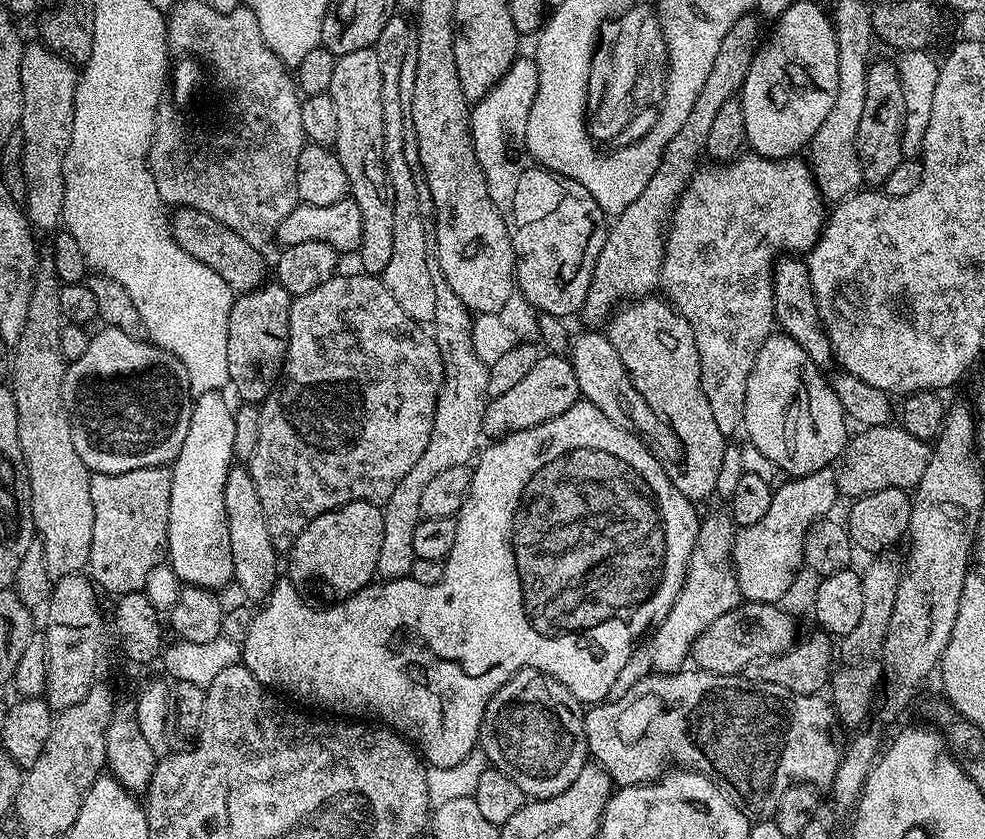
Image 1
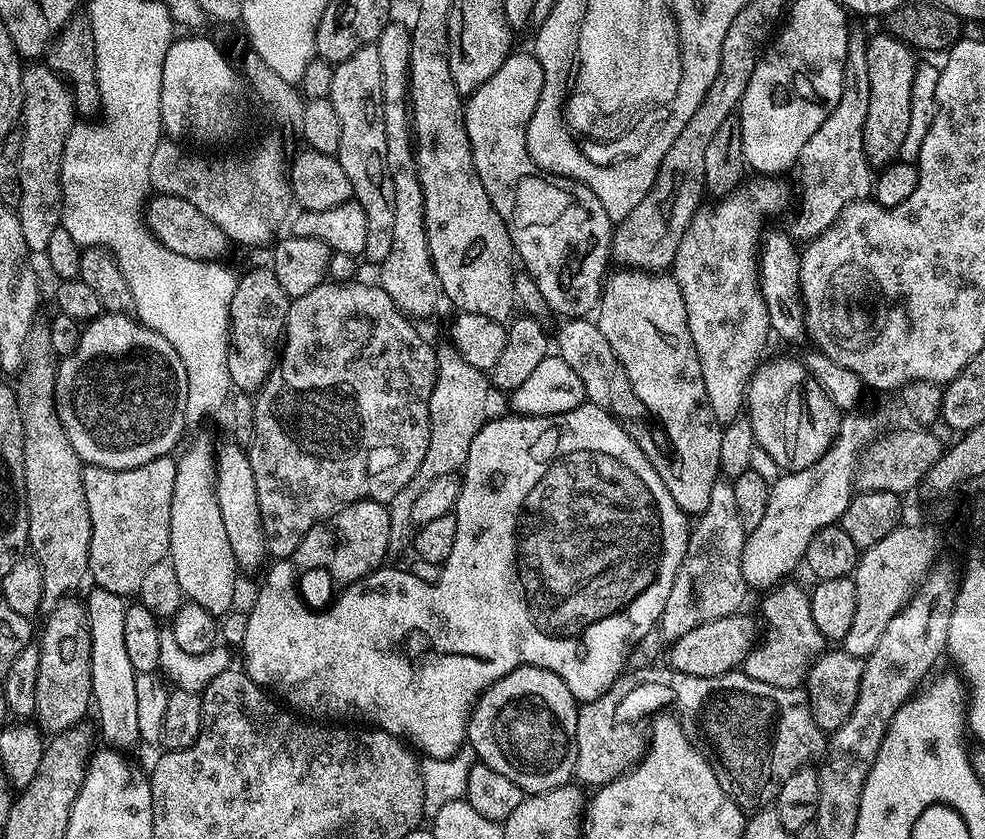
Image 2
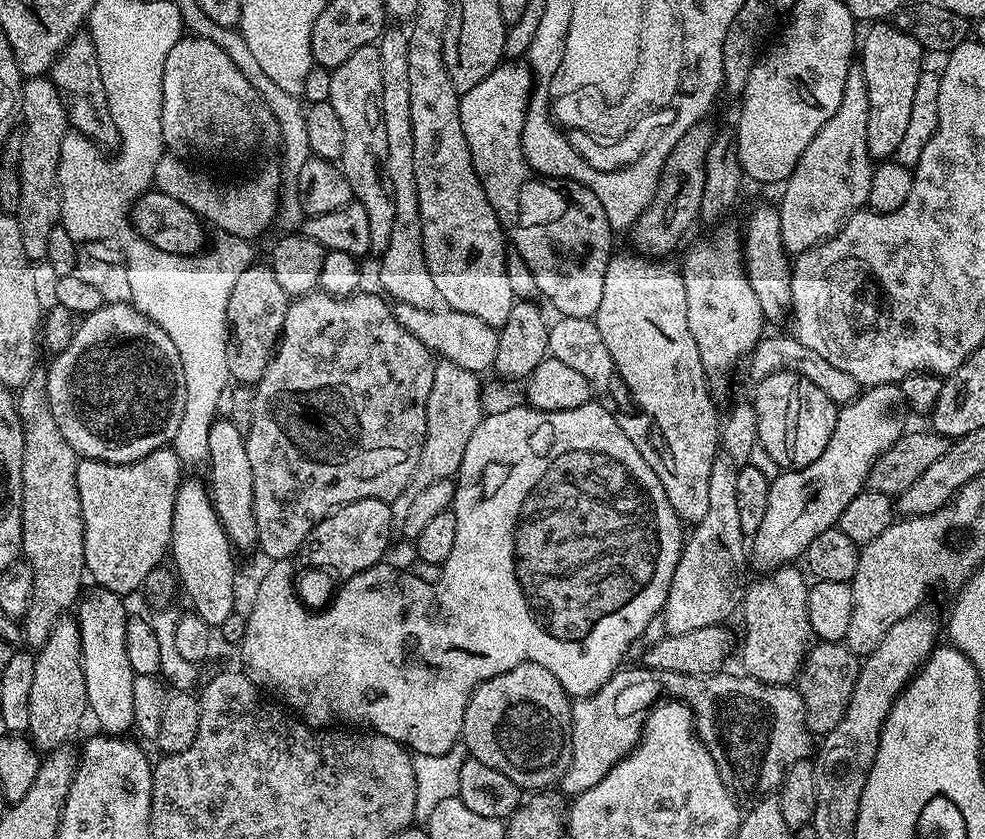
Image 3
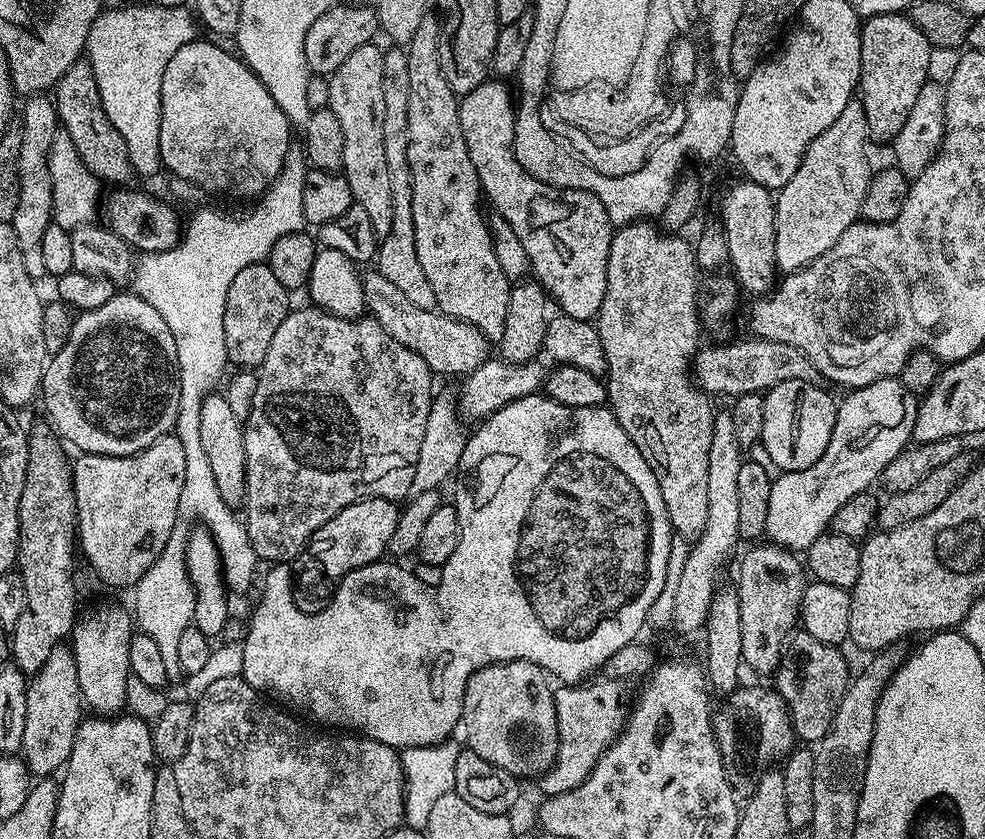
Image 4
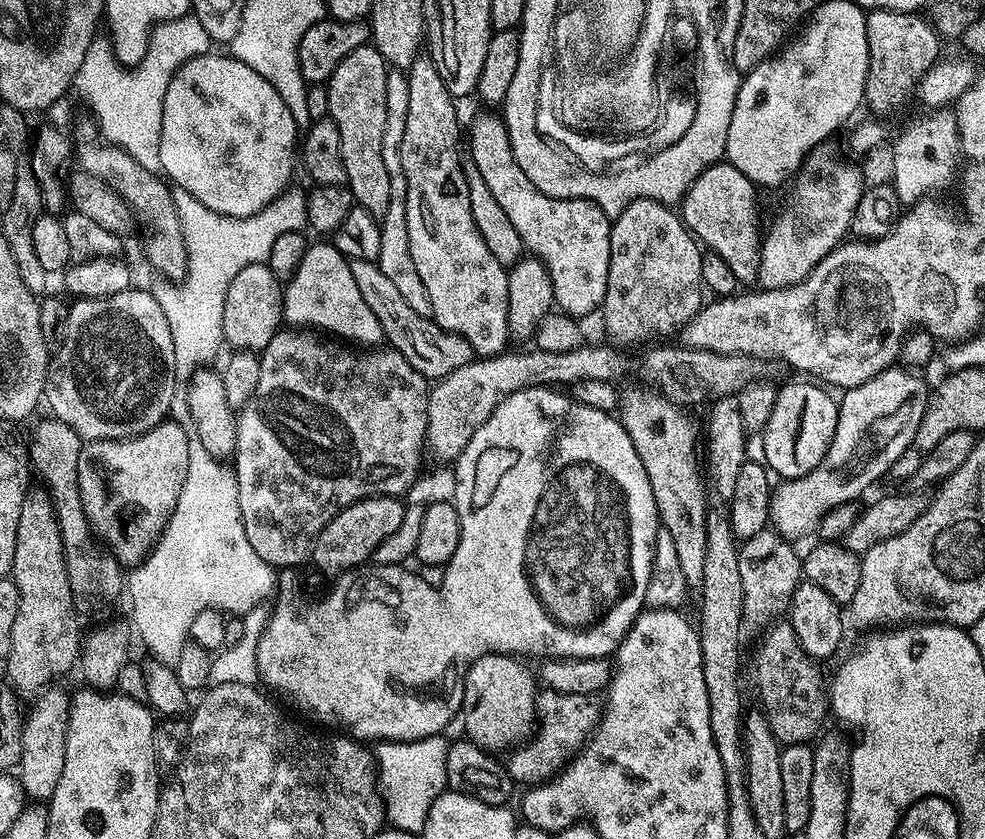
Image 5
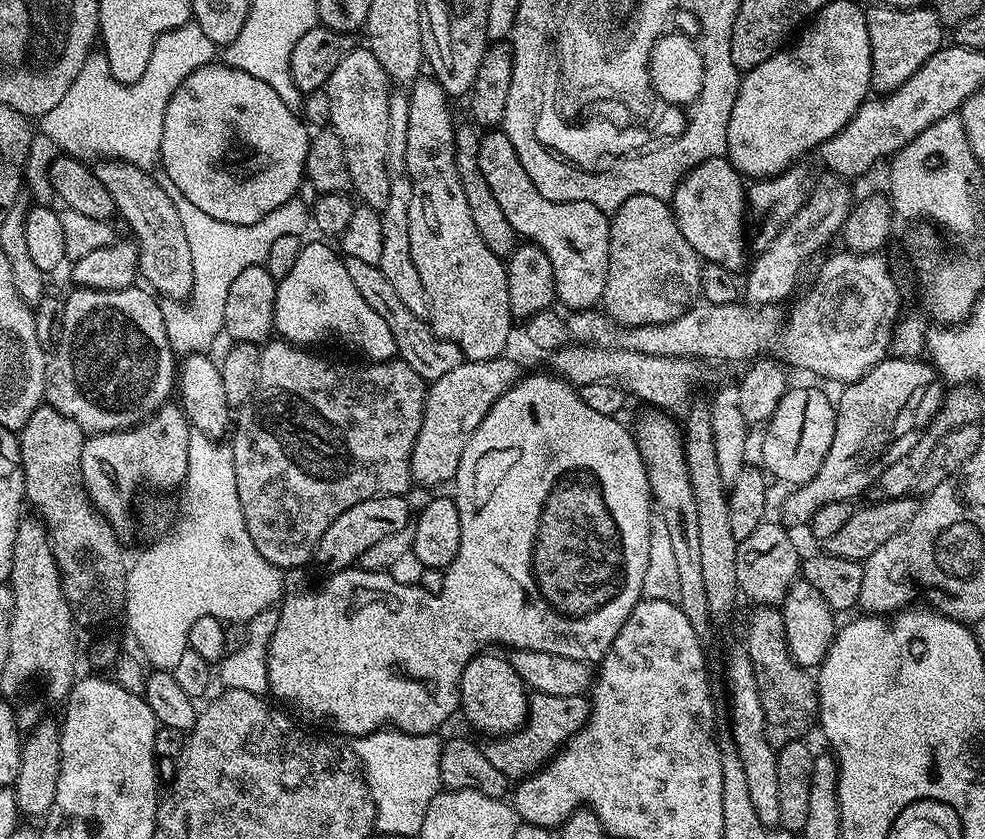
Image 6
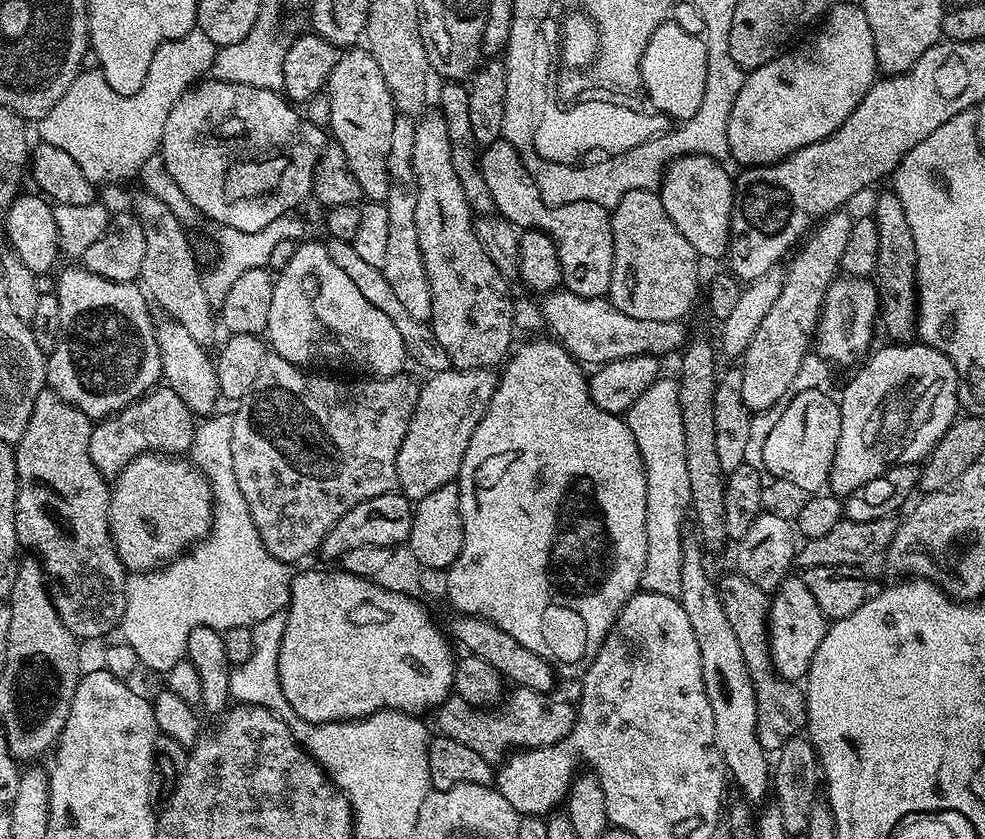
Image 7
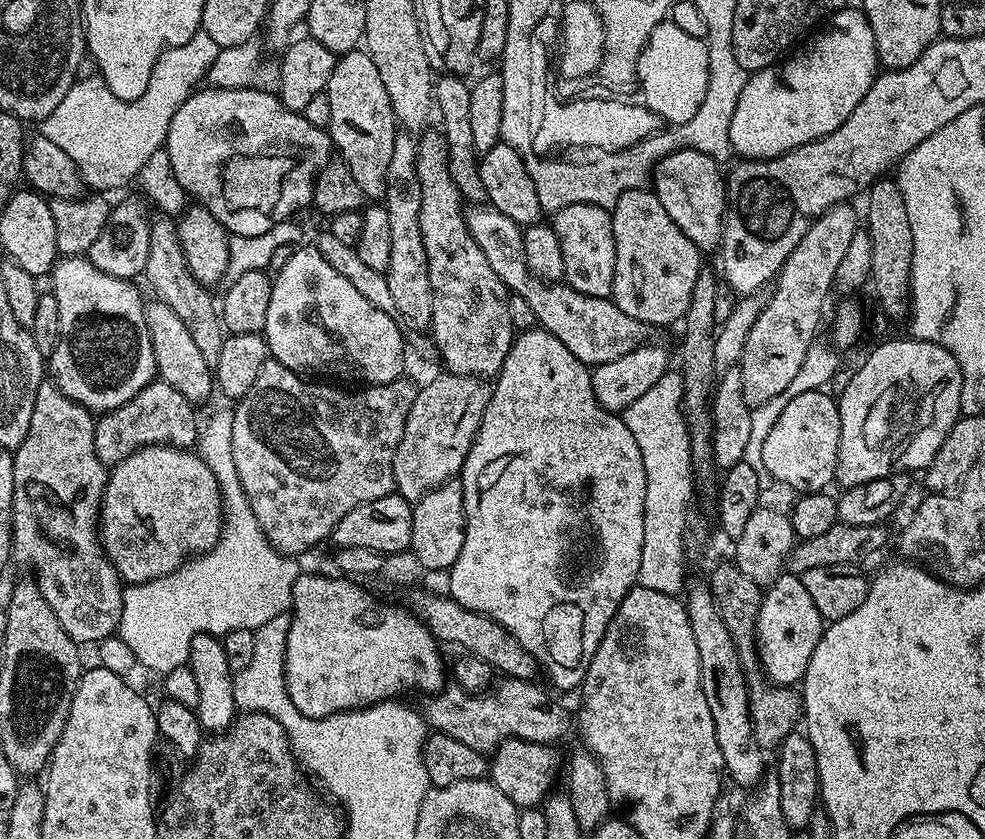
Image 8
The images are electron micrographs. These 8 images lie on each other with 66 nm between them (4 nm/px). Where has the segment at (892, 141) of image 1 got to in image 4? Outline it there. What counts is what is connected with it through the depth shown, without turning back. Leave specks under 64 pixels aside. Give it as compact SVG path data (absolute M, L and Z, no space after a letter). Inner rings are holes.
M899 12L878 14L867 17L861 23L858 98L866 114L868 135L873 141L891 142L895 140L898 130L902 130L906 114L910 114L910 109L914 107L914 101L918 99L922 86L929 83L928 71L932 68L932 55L934 55L932 43L926 38L926 34L922 34L922 30L918 30L918 26L914 26L914 22L907 15Z

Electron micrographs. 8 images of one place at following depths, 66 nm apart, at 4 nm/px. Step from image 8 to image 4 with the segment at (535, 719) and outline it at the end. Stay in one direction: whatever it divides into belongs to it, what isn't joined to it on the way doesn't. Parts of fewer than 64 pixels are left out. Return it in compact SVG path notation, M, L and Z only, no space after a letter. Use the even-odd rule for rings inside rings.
M598 678L598 681L591 684L584 682L579 686L560 686L555 689L560 745L554 766L538 780L545 797L566 794L581 784L592 773L601 754L620 737L628 722L629 685L622 680L605 678Z

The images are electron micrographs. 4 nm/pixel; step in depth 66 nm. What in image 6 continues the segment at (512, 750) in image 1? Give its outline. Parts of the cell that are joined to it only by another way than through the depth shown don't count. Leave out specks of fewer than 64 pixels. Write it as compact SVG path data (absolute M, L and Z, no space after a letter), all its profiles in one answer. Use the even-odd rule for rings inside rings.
M477 654L472 657L472 661L462 670L462 678L458 685L458 695L460 697L459 711L464 712L464 716L480 732L485 732L485 737L499 738L502 736L512 736L524 727L524 721L528 718L528 702L530 699L529 689L522 678L515 672L514 666L508 658L500 656L484 656L488 654Z

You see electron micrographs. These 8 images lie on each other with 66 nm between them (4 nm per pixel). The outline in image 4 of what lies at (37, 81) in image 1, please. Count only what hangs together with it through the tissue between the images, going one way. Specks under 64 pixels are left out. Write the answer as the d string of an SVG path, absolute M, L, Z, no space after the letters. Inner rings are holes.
M37 94L23 101L24 113L19 113L18 123L21 127L22 146L18 150L18 207L11 218L14 238L18 238L18 250L22 250L22 263L26 265L26 274L40 282L45 279L46 265L42 258L42 237L46 226L52 223L52 183L48 155L54 138L58 135L60 118L56 115L53 97L48 94Z

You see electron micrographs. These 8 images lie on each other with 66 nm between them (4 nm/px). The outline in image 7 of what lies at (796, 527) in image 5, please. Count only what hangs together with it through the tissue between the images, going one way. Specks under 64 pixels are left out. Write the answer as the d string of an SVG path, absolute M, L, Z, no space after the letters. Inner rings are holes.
M892 342L887 346L877 347L859 365L860 373L838 396L842 430L836 443L830 488L841 498L905 459L908 443L931 418L939 396L944 403L945 421L951 422L958 416L962 381L946 354L923 342Z

